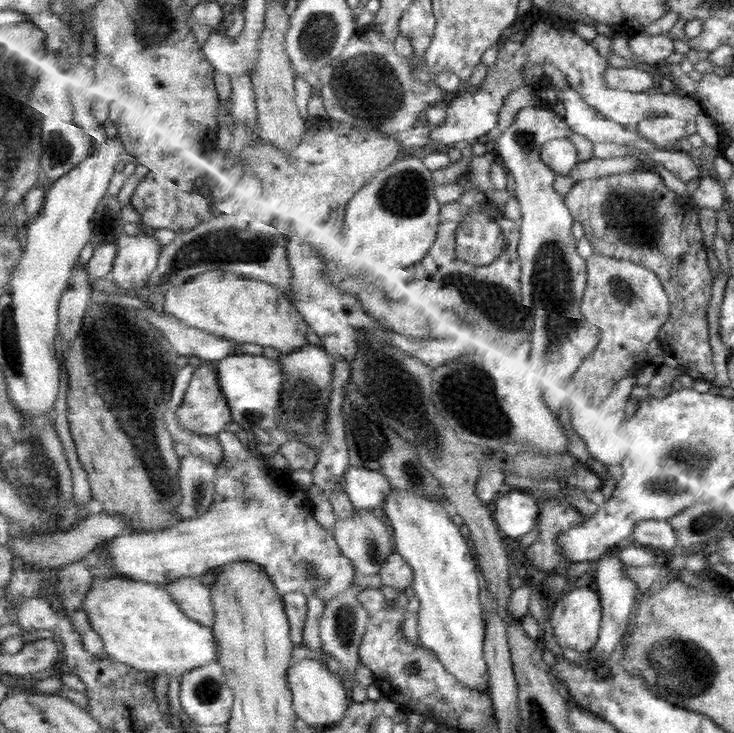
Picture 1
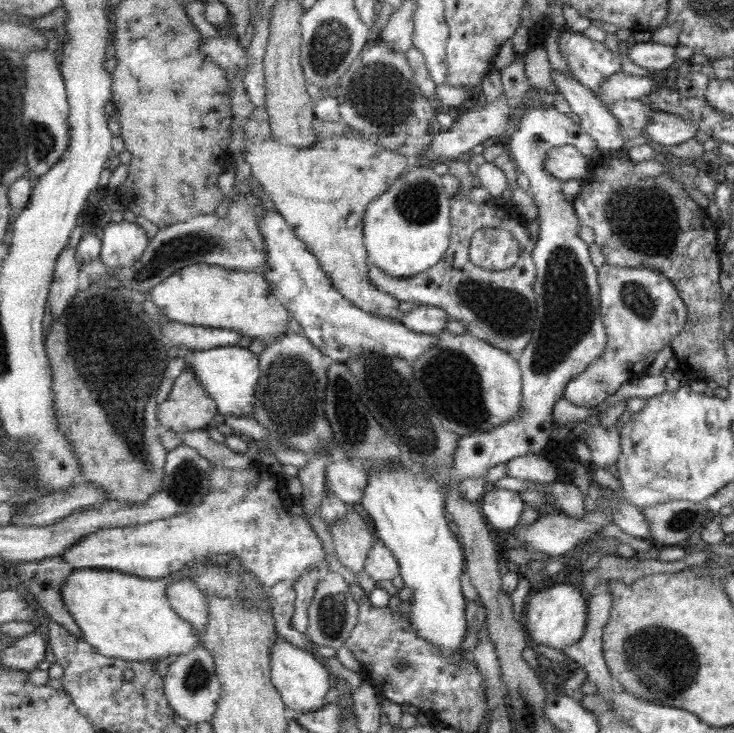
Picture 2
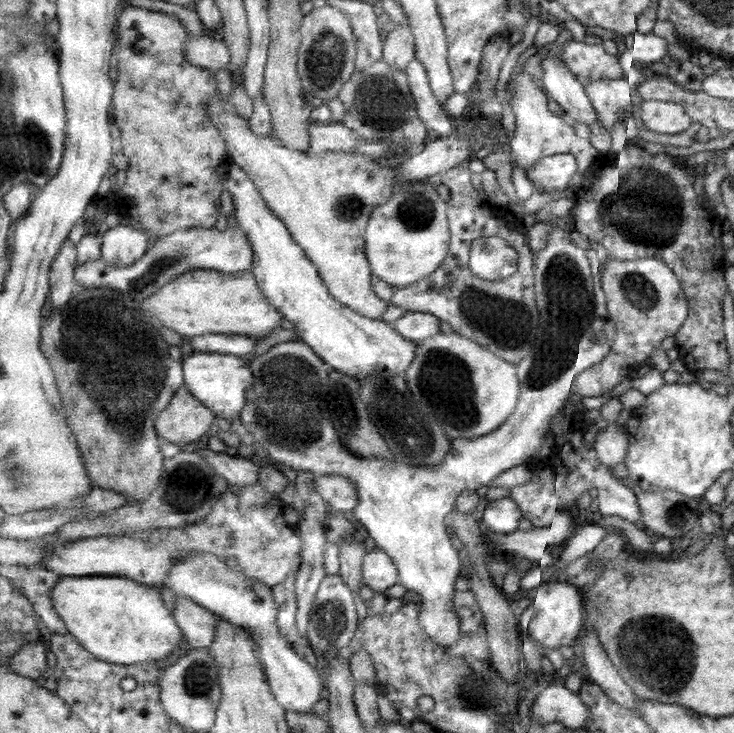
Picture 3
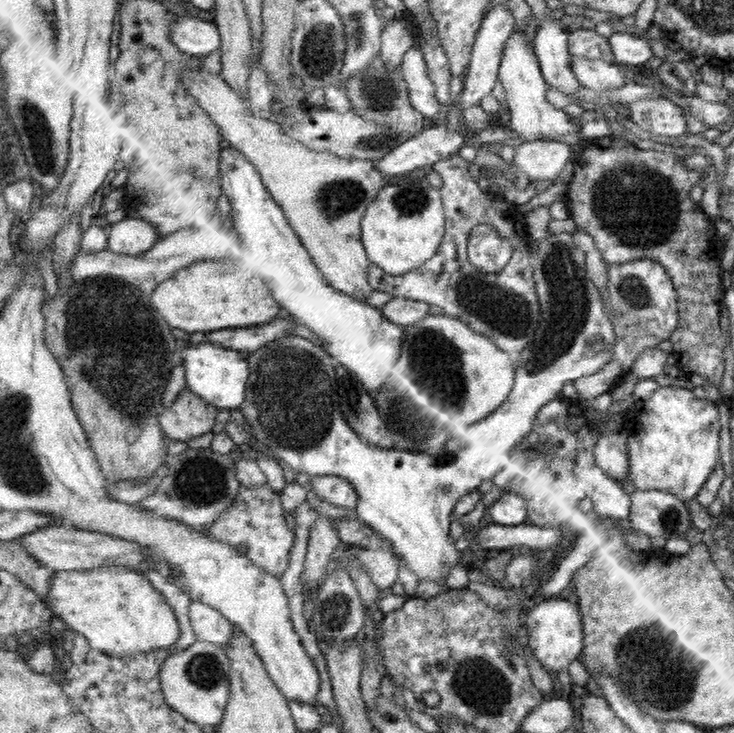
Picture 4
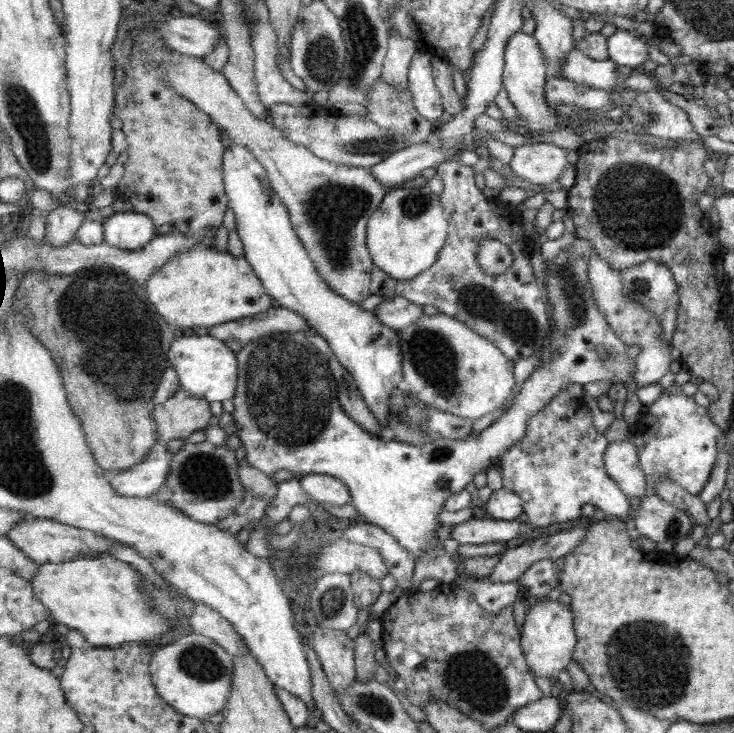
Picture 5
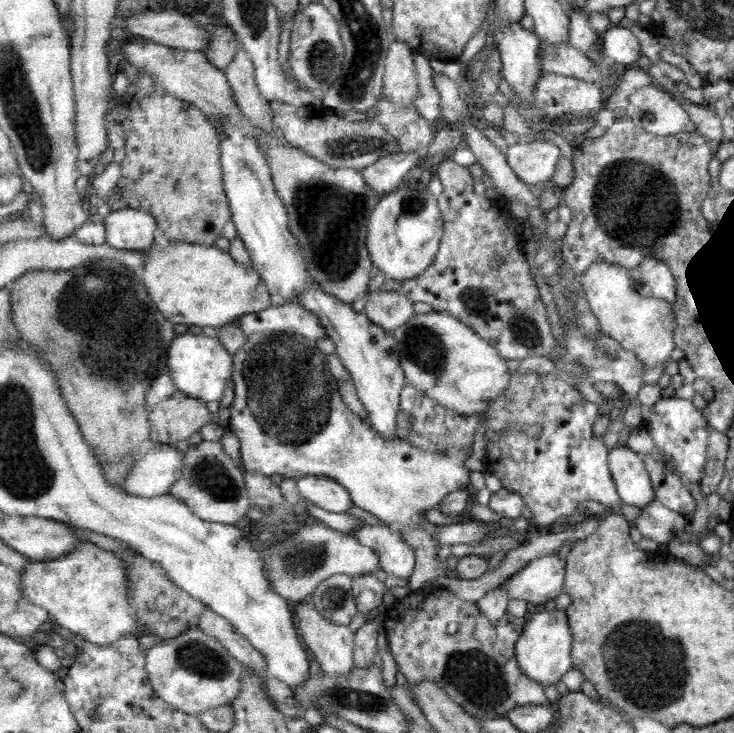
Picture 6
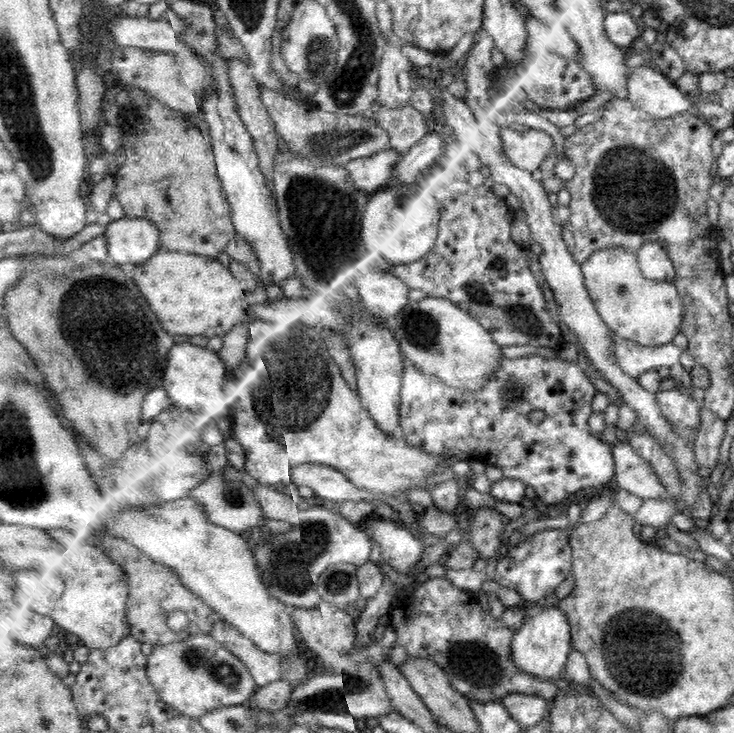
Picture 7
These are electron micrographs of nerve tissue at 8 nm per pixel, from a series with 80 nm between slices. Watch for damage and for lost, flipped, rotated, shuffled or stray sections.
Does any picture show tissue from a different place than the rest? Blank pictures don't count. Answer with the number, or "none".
none

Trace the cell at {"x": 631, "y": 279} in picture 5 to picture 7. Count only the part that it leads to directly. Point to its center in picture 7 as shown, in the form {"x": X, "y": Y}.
{"x": 655, "y": 265}

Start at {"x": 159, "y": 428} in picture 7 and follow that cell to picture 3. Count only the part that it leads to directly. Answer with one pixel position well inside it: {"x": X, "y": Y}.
{"x": 187, "y": 420}

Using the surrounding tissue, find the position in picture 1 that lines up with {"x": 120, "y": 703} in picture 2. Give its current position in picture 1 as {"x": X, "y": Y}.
{"x": 133, "y": 710}

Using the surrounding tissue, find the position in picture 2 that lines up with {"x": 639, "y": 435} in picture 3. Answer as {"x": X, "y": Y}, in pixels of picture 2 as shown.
{"x": 638, "y": 443}

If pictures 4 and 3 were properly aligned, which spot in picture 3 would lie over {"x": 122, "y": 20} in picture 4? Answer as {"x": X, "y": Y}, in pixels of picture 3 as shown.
{"x": 126, "y": 32}

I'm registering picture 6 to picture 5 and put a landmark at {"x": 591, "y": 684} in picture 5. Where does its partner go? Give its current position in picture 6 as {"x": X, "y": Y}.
{"x": 591, "y": 684}

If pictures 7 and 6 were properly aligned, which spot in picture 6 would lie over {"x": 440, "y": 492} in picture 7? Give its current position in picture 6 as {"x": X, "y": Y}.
{"x": 440, "y": 504}

